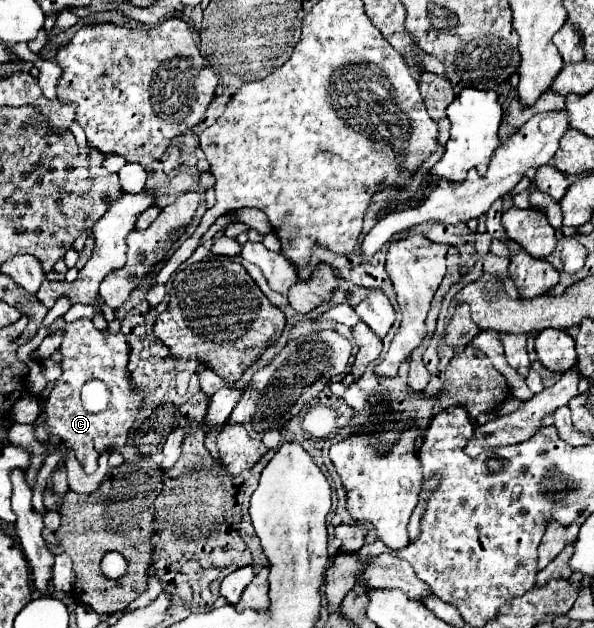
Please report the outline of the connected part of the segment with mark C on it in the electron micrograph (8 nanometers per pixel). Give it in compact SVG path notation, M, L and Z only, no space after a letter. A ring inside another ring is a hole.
M56 319L50 333L64 329L64 341L60 345L64 373L56 381L50 397L46 399L46 429L58 435L66 449L76 453L76 459L84 471L92 473L98 467L98 451L120 447L128 441L130 429L140 413L144 395L136 393L128 377L128 343L122 333L98 331L90 319L78 319L66 323Z

